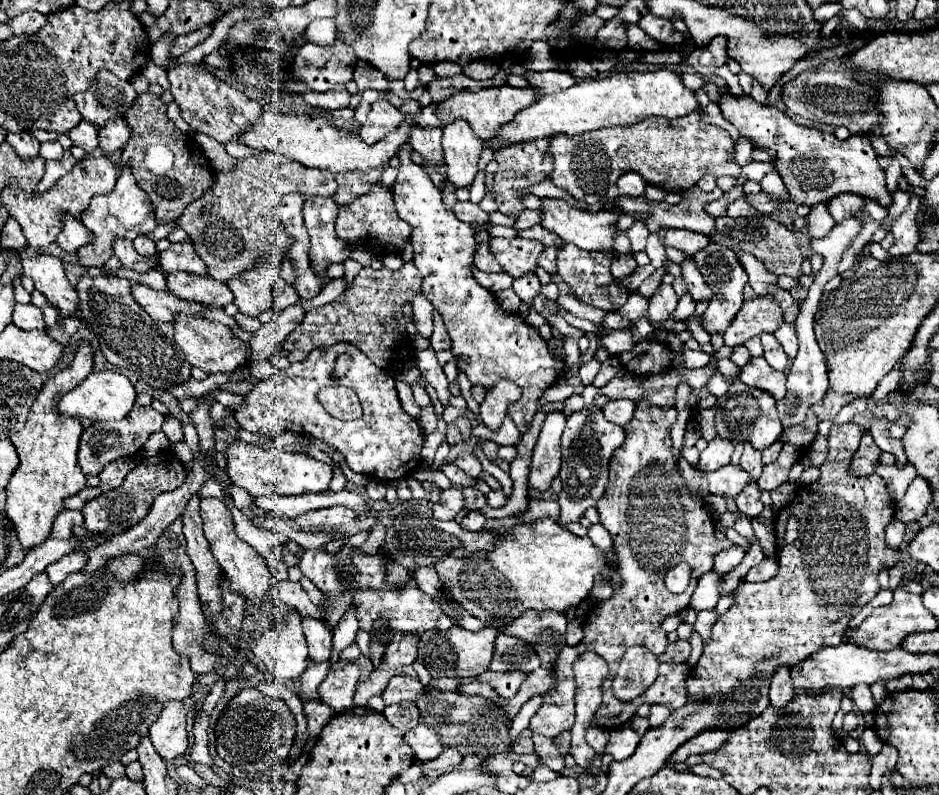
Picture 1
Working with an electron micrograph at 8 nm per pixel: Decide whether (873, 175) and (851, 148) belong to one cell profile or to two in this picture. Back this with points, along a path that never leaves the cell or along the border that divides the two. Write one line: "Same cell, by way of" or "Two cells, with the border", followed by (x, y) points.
Same cell, by way of (861, 162)

